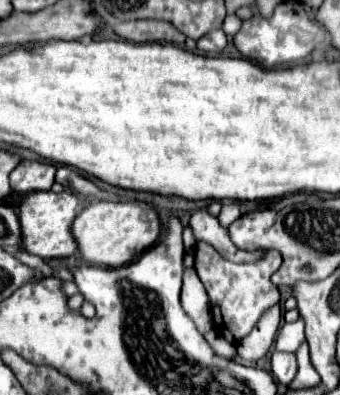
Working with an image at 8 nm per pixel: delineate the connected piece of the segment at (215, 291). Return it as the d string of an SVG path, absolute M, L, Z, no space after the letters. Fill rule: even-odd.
M202 240L196 242L194 270L210 296L214 328L224 338L232 340L232 344L240 344L242 338L260 320L262 312L266 308L270 308L272 304L280 302L280 292L270 280L270 276L280 268L280 264L282 264L282 256L276 250L268 252L262 260L258 260L254 264L234 264L234 262L224 260L222 256L218 256L216 250L208 242L202 242Z

